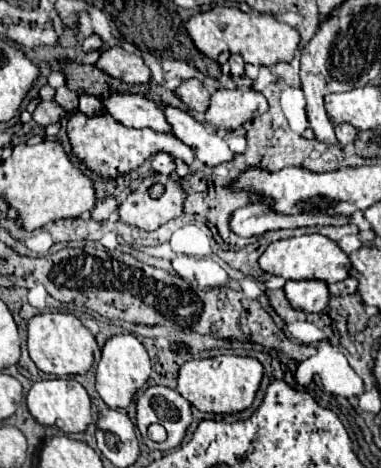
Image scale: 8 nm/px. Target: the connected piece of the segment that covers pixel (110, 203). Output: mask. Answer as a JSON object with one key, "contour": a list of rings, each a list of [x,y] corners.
{"contour":[[[101,198],[101,200],[97,200],[95,208],[91,210],[91,218],[97,220],[97,222],[107,220],[109,214],[113,214],[113,212],[117,210],[117,204],[119,204],[119,202],[117,202],[115,198]]]}

